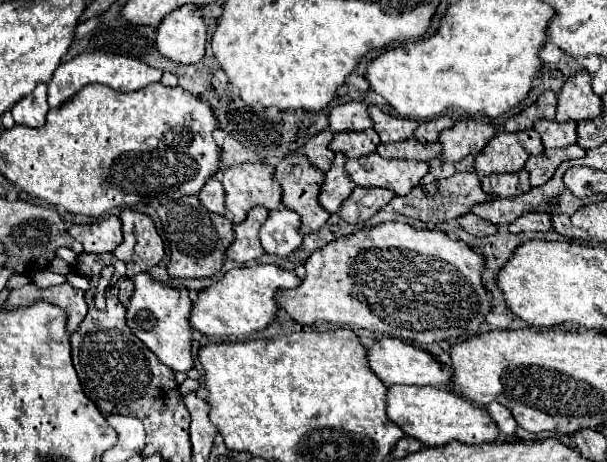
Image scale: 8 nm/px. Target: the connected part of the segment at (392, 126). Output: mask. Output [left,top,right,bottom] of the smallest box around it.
[369,105,419,143]

